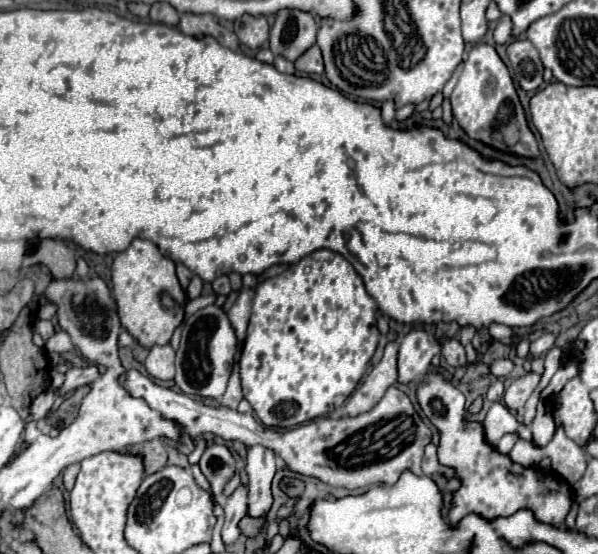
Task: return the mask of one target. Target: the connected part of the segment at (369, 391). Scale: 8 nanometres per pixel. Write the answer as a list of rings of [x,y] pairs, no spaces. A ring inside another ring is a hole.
[[[388,342],[384,348],[382,360],[372,368],[372,372],[364,378],[364,382],[354,390],[354,394],[346,400],[342,416],[358,416],[370,406],[376,406],[376,402],[386,394],[390,386],[398,383],[398,342]]]

